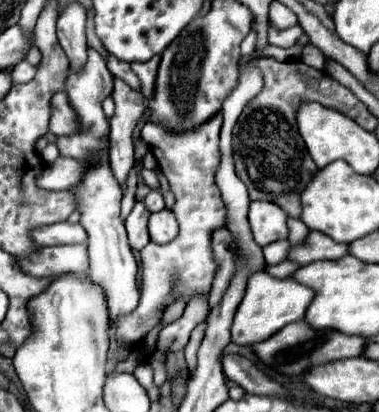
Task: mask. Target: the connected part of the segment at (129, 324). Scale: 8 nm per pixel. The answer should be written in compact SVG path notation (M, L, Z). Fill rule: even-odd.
M217 112L205 124L175 132L167 126L159 126L157 122L147 122L141 130L141 138L149 144L159 170L169 180L171 192L175 194L173 214L179 222L179 234L175 240L167 244L149 244L141 250L143 260L143 286L141 300L135 314L127 314L119 318L119 342L125 346L133 346L141 342L147 332L159 324L161 314L159 308L165 308L171 302L171 290L175 288L175 298L185 296L189 300L195 292L207 294L211 288L213 274L217 270L211 254L211 232L223 226L223 200L219 188L215 186L215 166L219 166L219 130L223 116ZM177 274L177 282L171 282L171 276Z

